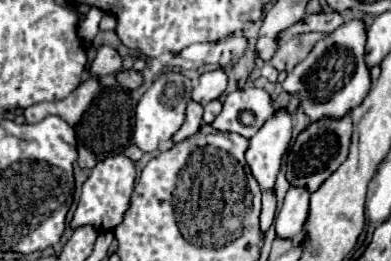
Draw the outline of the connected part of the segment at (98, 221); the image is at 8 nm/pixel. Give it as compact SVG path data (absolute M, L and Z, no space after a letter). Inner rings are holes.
M115 154L97 162L97 166L91 170L89 178L83 184L79 204L71 220L71 228L77 230L81 226L93 226L97 232L111 232L113 228L117 228L123 222L123 216L129 208L135 176L135 164L123 154Z

